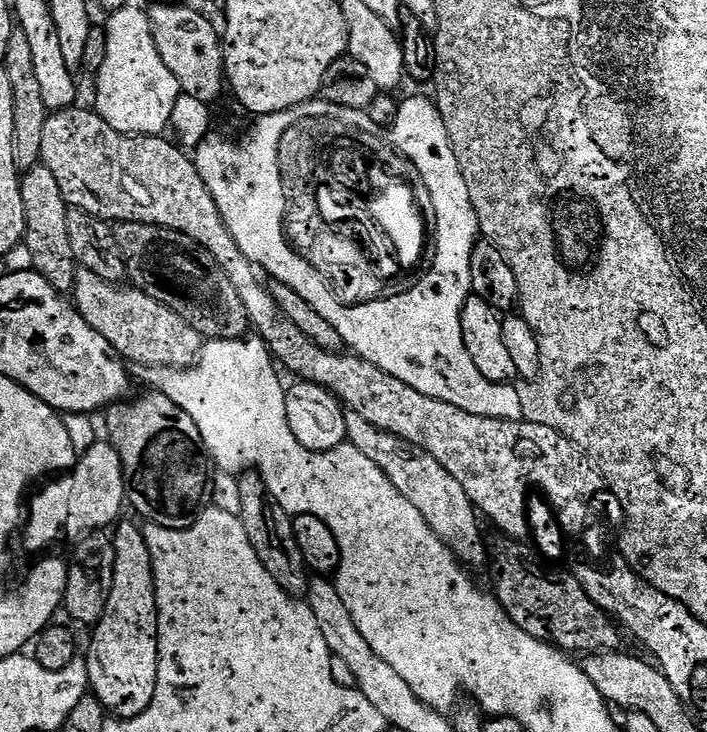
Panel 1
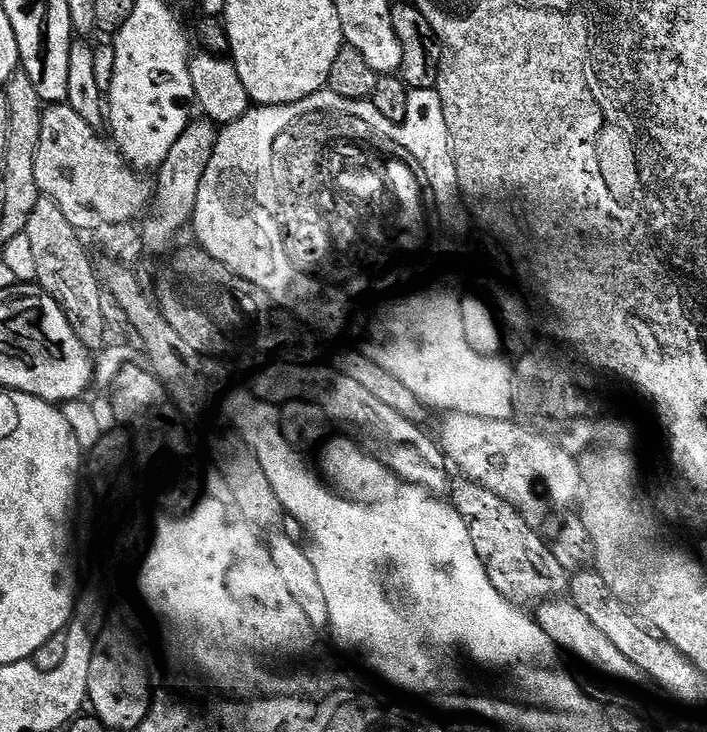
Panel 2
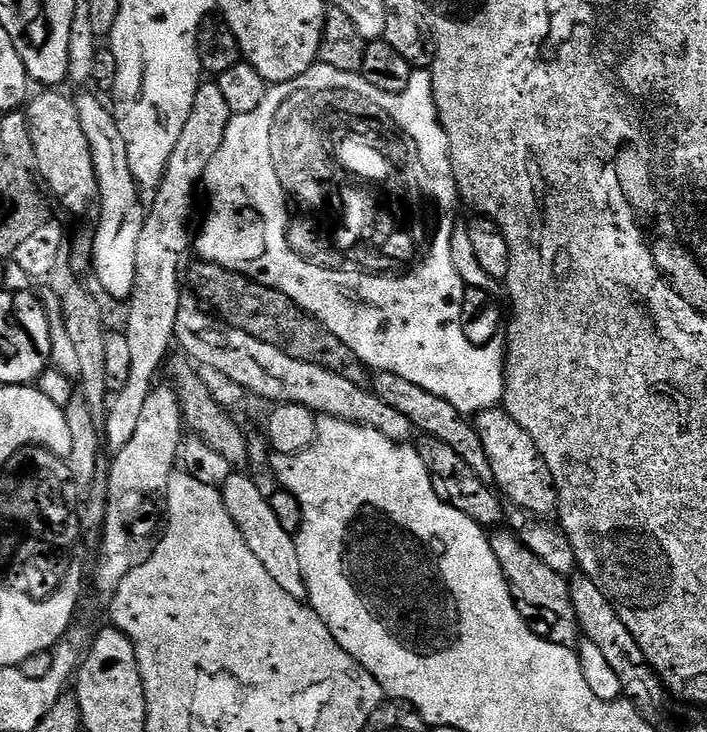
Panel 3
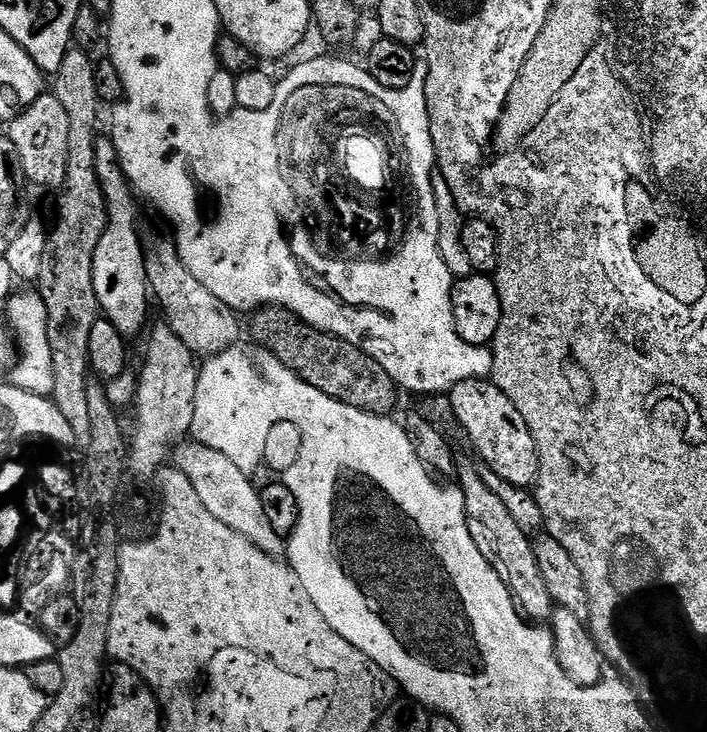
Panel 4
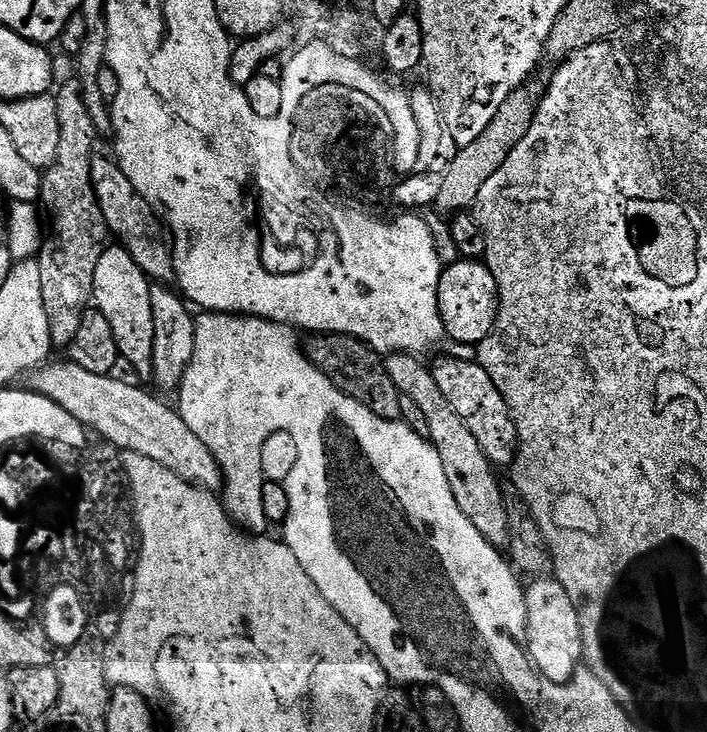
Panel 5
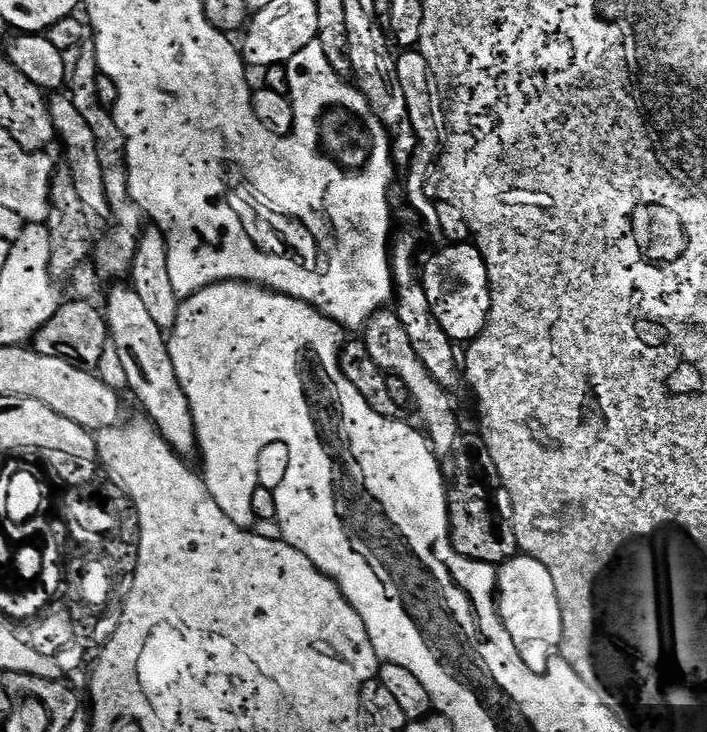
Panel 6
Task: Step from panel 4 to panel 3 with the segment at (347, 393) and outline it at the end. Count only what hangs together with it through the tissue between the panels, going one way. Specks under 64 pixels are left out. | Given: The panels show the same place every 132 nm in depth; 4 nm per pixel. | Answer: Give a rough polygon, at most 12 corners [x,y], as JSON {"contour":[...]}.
{"contour":[[196,262],[191,291],[227,324],[361,386],[338,334],[253,277]]}

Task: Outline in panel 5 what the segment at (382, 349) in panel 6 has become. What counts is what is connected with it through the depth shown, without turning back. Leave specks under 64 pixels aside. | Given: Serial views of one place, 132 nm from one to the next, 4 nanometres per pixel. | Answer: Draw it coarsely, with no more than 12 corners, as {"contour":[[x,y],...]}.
{"contour":[[384,360],[390,382],[426,418],[458,510],[507,545],[506,492],[431,367]]}

